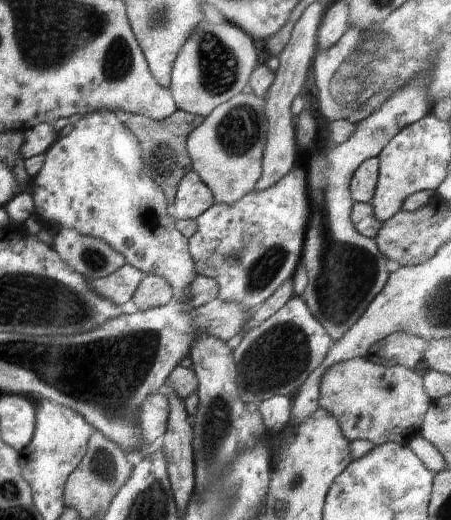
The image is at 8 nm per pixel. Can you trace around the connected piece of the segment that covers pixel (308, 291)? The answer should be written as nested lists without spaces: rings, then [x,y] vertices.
[[[422,70],[411,78],[401,88],[398,88],[382,105],[375,110],[370,117],[354,123],[354,133],[341,144],[325,143],[317,155],[307,162],[310,187],[310,216],[307,229],[306,250],[303,253],[304,263],[307,268],[309,283],[305,287],[302,297],[306,305],[311,305],[315,313],[319,313],[319,322],[325,329],[331,329],[335,333],[335,340],[339,340],[366,312],[366,309],[374,302],[389,281],[390,274],[387,271],[385,255],[378,249],[378,243],[374,238],[364,237],[355,229],[350,221],[353,212],[353,197],[350,194],[350,185],[357,170],[364,162],[379,157],[382,150],[404,128],[422,120],[431,112],[429,99],[427,99],[427,85],[429,85],[429,70]]]

